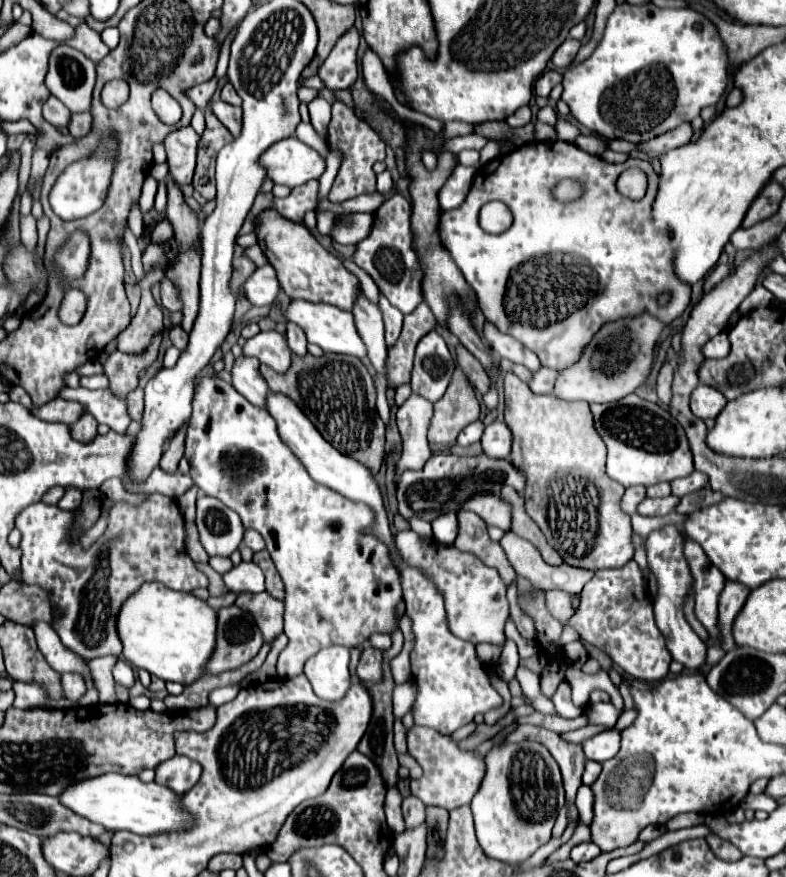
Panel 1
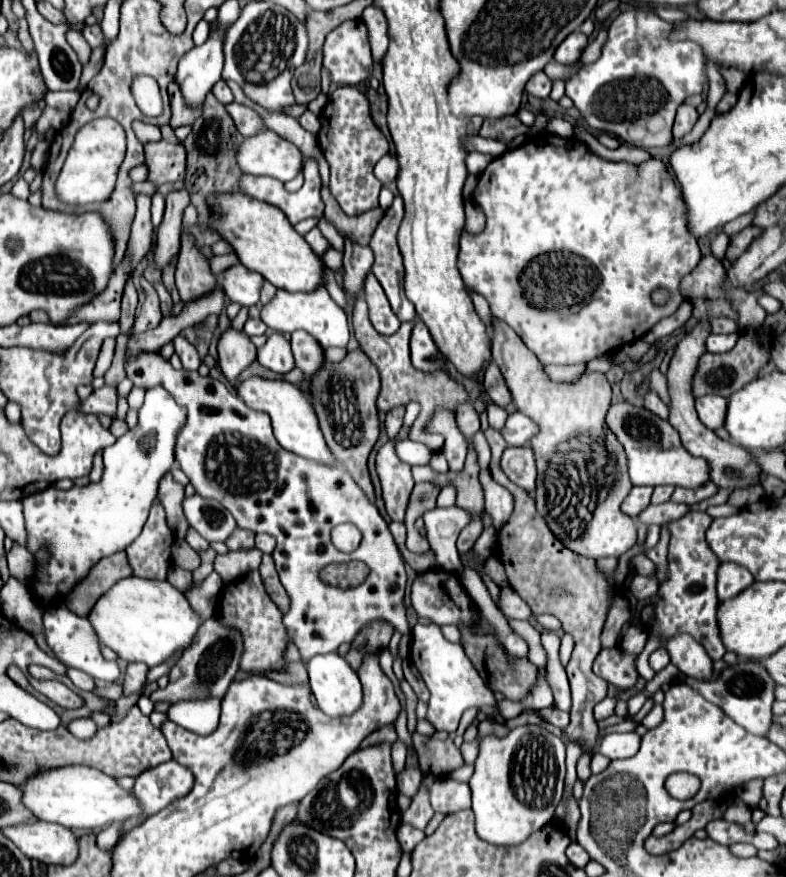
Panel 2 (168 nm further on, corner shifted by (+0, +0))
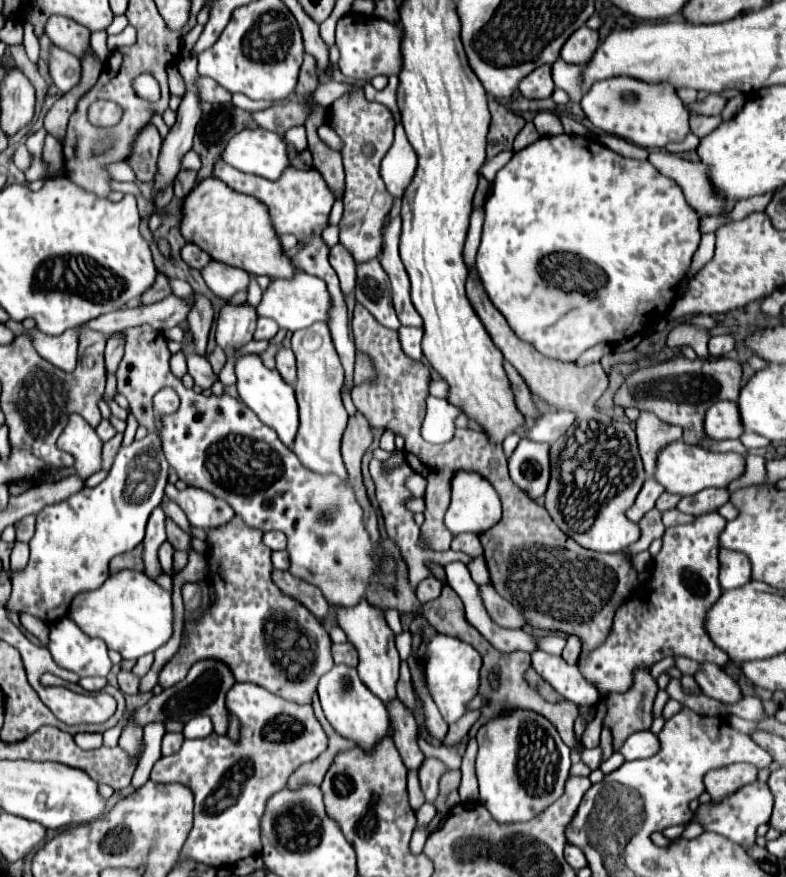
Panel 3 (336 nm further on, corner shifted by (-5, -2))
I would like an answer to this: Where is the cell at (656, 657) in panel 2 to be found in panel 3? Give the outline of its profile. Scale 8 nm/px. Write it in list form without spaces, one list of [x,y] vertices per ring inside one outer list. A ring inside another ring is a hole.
[[[676,657],[676,667],[684,673],[684,675],[696,675],[700,671],[700,665],[696,661],[690,661],[686,657]]]

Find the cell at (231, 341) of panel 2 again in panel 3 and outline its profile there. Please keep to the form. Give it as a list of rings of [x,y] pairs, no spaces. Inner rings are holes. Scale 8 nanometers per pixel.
[[[226,301],[216,323],[216,343],[224,351],[234,351],[236,347],[246,345],[248,341],[252,341],[256,319],[256,309],[250,303],[232,305],[230,301]]]

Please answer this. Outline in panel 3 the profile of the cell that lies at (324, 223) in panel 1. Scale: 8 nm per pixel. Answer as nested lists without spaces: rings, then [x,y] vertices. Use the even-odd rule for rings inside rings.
[[[338,243],[338,245],[334,245],[330,249],[330,265],[334,267],[334,271],[340,277],[342,293],[344,295],[352,293],[354,291],[354,283],[356,283],[356,263],[354,263],[352,253],[342,243]]]

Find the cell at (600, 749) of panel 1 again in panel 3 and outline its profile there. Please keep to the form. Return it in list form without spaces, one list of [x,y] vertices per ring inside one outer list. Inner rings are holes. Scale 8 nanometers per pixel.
[[[638,731],[632,733],[620,753],[626,757],[626,761],[634,761],[634,759],[648,759],[650,755],[656,755],[660,751],[660,743],[658,743],[658,735],[652,731]]]

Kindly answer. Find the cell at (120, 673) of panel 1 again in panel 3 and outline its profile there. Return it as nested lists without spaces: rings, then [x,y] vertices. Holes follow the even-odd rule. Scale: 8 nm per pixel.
[[[68,617],[50,625],[48,649],[60,667],[70,669],[80,677],[106,677],[112,669],[106,643],[82,633]]]

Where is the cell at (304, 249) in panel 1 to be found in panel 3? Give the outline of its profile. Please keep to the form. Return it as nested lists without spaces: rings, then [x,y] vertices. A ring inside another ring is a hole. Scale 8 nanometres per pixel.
[[[216,177],[204,179],[184,197],[180,233],[184,241],[198,245],[214,261],[244,269],[248,273],[284,279],[290,279],[296,273],[292,261],[284,257],[278,235],[270,223],[268,209],[262,207],[258,199],[232,191]]]

